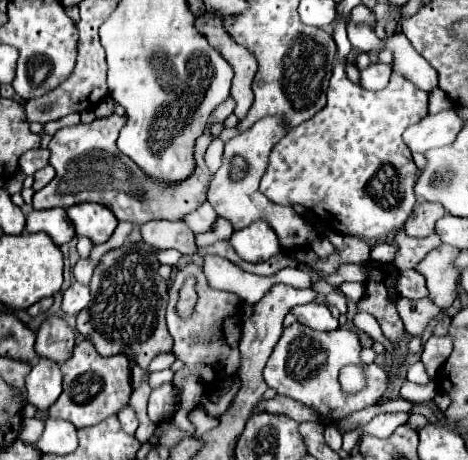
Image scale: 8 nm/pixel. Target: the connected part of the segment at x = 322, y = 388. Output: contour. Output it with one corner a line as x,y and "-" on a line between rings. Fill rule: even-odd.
294,322
292,326
284,328
278,344
274,346
268,358
268,364
264,368
264,380
278,394
294,398
306,406
312,406
316,412
320,412
320,420
324,416
330,416
330,420
336,420
350,412
378,404
382,392
388,386
388,374
380,366
362,364
360,350
362,350
360,340
356,332
352,330
338,328
334,332
316,332
316,330
306,328
304,324
-
348,364
360,366
366,376
366,386
356,394
342,392
340,382
338,382
340,370

